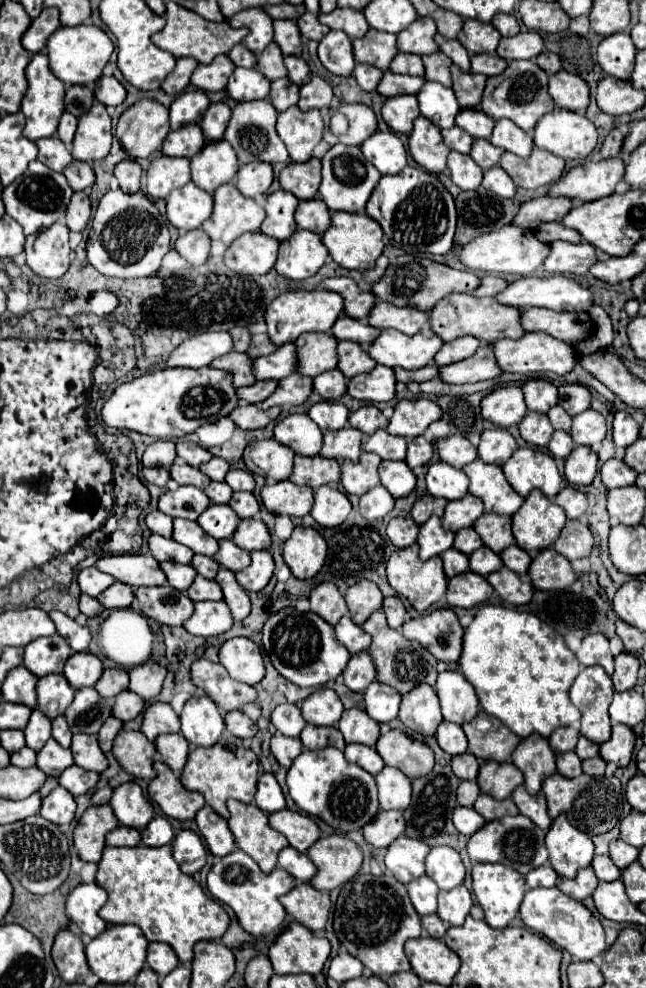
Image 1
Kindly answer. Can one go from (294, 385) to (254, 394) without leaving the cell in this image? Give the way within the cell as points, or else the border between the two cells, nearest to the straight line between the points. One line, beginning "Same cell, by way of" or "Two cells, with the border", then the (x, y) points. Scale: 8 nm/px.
Two cells, with the border (258, 405), (275, 392), (278, 388), (278, 383)

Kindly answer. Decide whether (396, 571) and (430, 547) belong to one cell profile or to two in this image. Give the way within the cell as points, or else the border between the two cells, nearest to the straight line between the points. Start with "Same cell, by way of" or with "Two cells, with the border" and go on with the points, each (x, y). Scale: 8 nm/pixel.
Two cells, with the border (416, 543), (418, 543), (418, 545), (420, 546), (419, 556), (421, 557), (421, 560), (429, 560), (429, 558), (432, 558), (433, 556), (440, 555)

